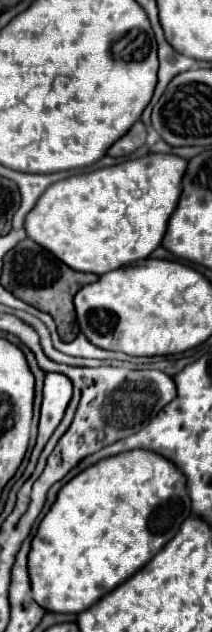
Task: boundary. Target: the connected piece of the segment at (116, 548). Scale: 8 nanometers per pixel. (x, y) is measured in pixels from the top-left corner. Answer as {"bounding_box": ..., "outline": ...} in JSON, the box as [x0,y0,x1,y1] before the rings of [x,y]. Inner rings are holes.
{"bounding_box":[29,449,191,613],"outline":[[[133,449],[129,453],[117,453],[117,457],[107,457],[105,461],[97,461],[95,465],[91,465],[85,471],[81,471],[79,475],[75,475],[65,487],[61,487],[61,491],[57,495],[57,501],[53,503],[49,513],[43,517],[43,521],[37,529],[37,535],[35,535],[35,539],[31,543],[31,551],[29,551],[29,575],[31,575],[33,599],[39,605],[43,605],[45,609],[59,611],[59,613],[81,613],[81,611],[89,609],[103,595],[107,595],[117,585],[121,585],[131,575],[135,575],[141,567],[145,567],[173,539],[173,535],[179,531],[181,523],[189,515],[191,515],[191,503],[189,503],[189,493],[187,493],[187,485],[185,485],[185,475],[177,469],[177,465],[173,465],[173,461],[161,457],[159,453],[147,451],[147,449]]]}

